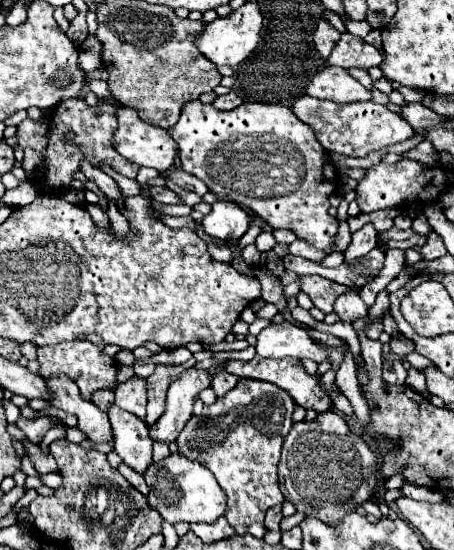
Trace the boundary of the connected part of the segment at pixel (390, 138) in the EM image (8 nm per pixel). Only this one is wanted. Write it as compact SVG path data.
M303 95L295 101L293 113L315 131L317 141L329 153L341 153L347 157L365 157L371 151L379 151L383 147L401 143L413 135L411 125L401 115L373 101L333 103L333 101L323 101L323 99Z

